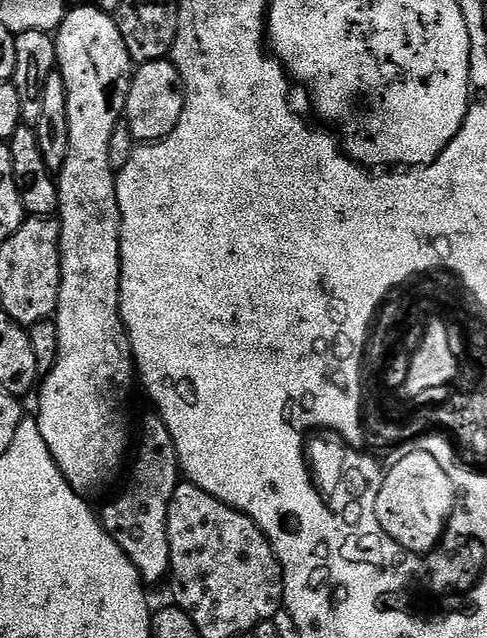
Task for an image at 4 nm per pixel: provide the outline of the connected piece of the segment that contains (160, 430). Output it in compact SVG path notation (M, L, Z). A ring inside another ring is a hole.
M157 415L142 421L142 442L138 445L138 458L130 473L126 490L115 501L100 509L102 526L108 535L132 559L136 571L147 586L157 581L165 582L170 572L170 548L168 547L168 507L172 495L180 484L180 466L176 455L176 443L162 418Z

